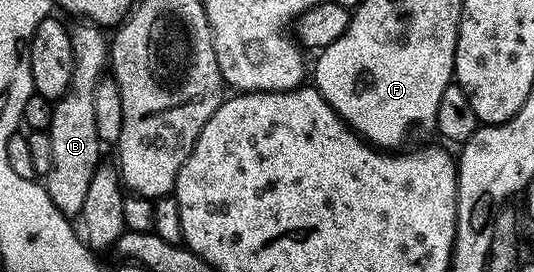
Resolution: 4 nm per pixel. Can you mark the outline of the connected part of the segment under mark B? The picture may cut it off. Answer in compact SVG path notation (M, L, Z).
M77 23L69 30L71 55L74 56L71 83L65 94L53 107L51 123L47 130L51 139L51 167L43 174L43 184L51 203L67 218L73 219L83 211L83 202L91 188L91 175L102 162L103 143L95 131L95 87L107 71L110 38L106 30L92 23Z

